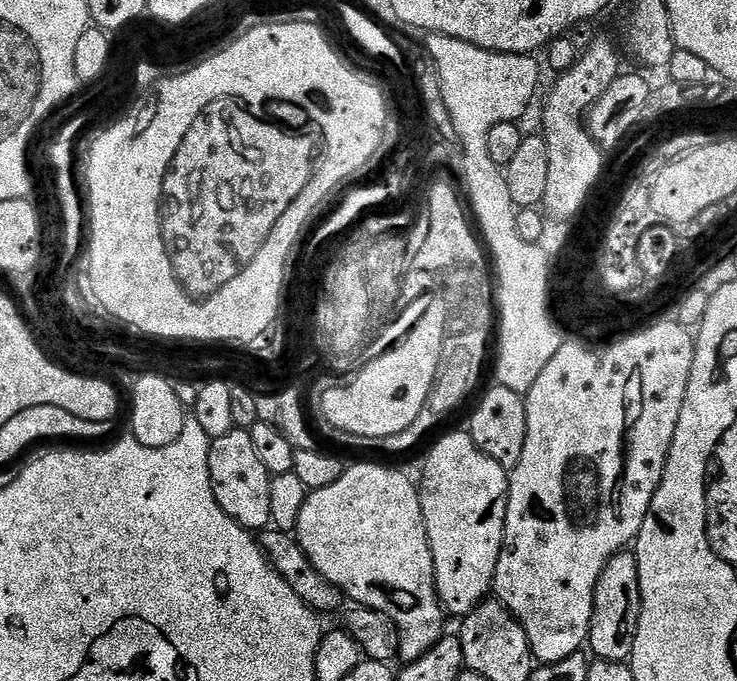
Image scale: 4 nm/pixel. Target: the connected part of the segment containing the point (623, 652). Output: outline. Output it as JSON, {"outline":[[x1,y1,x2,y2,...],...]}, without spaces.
{"outline":[[625,550,610,558,598,578,598,586,594,590,594,610,592,625,588,631,587,647,592,648,591,655,597,660,624,662,634,650,634,638,638,634,638,618,640,617,640,583,638,582,638,562,635,551]]}

